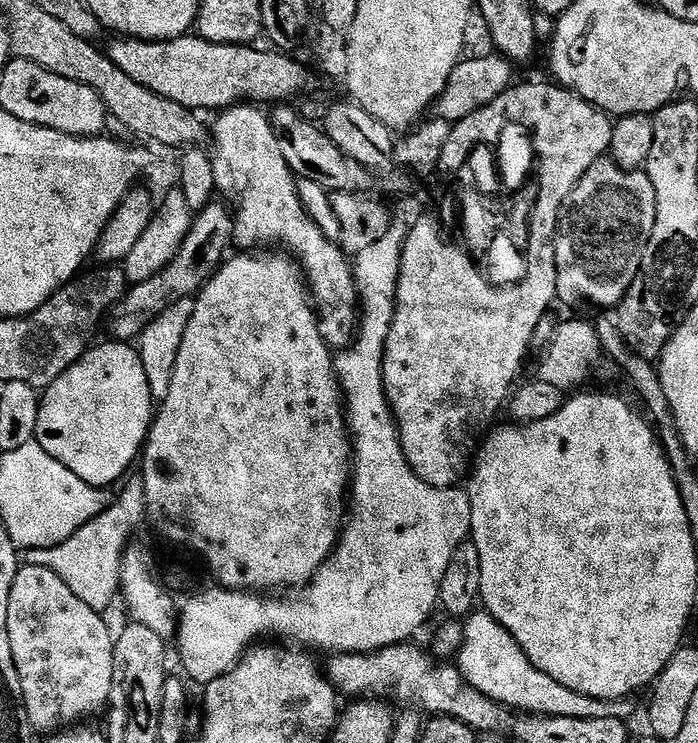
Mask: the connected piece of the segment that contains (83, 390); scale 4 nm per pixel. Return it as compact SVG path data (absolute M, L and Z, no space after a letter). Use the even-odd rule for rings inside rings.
M107 342L108 344L100 344L97 346L89 347L88 351L84 353L83 356L80 357L78 362L74 362L67 368L64 373L60 377L58 377L54 383L49 384L47 388L43 389L42 399L40 401L40 409L38 410L38 426L36 427L36 438L35 443L40 444L42 446L42 450L46 450L46 454L50 454L50 458L54 458L58 462L62 462L62 466L66 466L70 470L74 470L74 474L78 474L78 478L82 478L82 482L90 482L96 488L107 489L109 487L108 484L112 484L115 480L123 481L125 479L124 471L127 470L128 467L131 466L132 463L137 463L138 457L141 455L142 449L144 447L145 440L148 439L148 429L152 427L152 421L154 419L154 401L152 399L152 395L150 394L150 382L146 382L146 370L142 366L142 358L140 357L139 351L133 347L131 343L128 342Z

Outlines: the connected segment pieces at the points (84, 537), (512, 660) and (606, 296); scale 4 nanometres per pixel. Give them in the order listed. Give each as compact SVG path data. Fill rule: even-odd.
M136 478L129 479L123 485L124 489L120 492L120 497L113 499L109 503L108 509L98 518L86 522L82 530L70 534L66 542L62 542L53 548L26 548L19 553L18 560L21 565L33 564L54 570L70 590L90 610L104 614L112 603L117 602L120 589L120 570L126 549L129 547L128 539L132 536L132 531L141 523L145 523L144 515L144 481ZM129 483L129 484L128 484ZM128 484L128 485L127 485Z
M469 619L464 624L464 644L458 653L460 673L474 690L520 714L562 718L606 718L610 715L609 701L586 698L582 694L574 694L574 690L566 690L566 686L558 686L558 682L535 668L518 642L514 642L514 638L498 621L483 619Z
M601 158L582 174L582 178L574 186L574 190L568 195L564 202L563 212L560 217L559 232L556 237L556 265L558 266L558 286L556 287L557 297L568 304L580 304L585 300L588 304L597 304L600 308L615 309L616 305L624 301L626 293L632 289L632 283L638 279L640 263L644 260L644 248L648 245L648 240L652 237L654 222L656 221L656 199L654 198L654 186L650 182L647 171L628 171L622 169L611 158Z

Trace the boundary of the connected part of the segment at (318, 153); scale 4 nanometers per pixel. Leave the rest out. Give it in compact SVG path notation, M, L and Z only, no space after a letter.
M276 106L271 109L270 119L274 138L278 138L278 147L282 150L282 158L286 158L286 166L290 166L292 175L302 180L318 182L329 193L334 192L358 192L367 193L370 173L362 167L354 158L350 158L327 134L323 127L317 126L313 121L303 120L295 107Z

